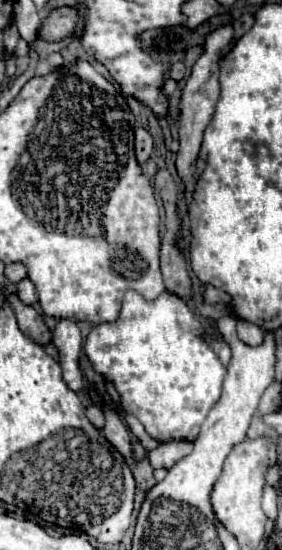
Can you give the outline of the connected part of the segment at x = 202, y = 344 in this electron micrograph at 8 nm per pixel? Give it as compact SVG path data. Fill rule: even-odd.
M128 290L122 302L120 316L114 322L96 324L86 336L84 350L94 370L106 380L110 380L118 390L124 412L134 414L152 438L160 442L194 442L206 414L220 398L222 382L226 376L226 366L210 348L212 344L208 344L212 338L214 336L208 334L202 320L190 310L190 306L182 298L170 292L162 292L156 300L146 300L136 290Z

